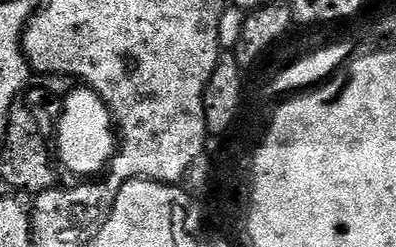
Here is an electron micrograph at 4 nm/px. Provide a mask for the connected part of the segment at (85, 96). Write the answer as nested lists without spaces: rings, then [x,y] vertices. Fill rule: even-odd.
[[[85,86],[70,90],[65,98],[67,99],[58,120],[56,142],[54,138],[55,149],[56,146],[58,148],[57,159],[59,163],[61,160],[66,169],[76,174],[96,174],[90,177],[101,175],[109,167],[116,147],[115,127],[108,106]]]

